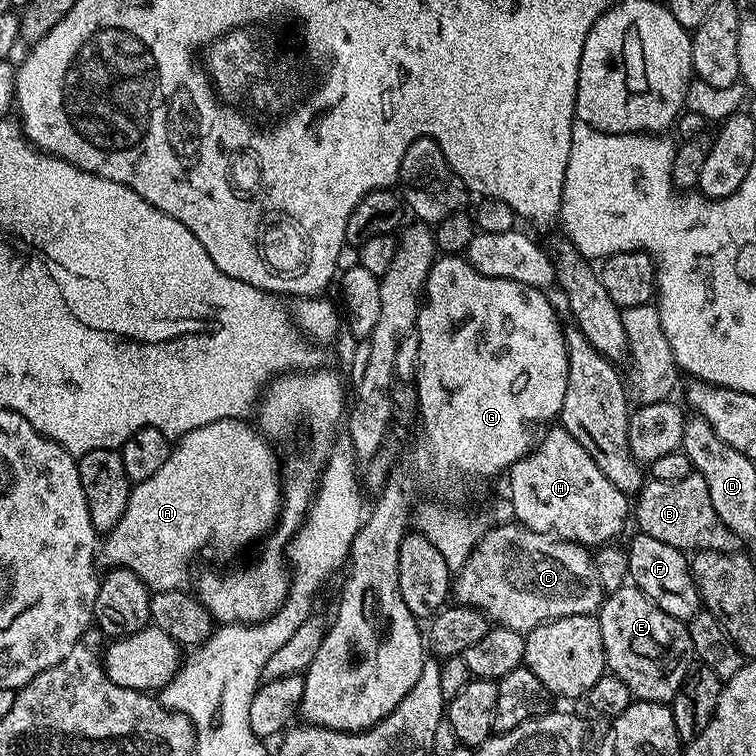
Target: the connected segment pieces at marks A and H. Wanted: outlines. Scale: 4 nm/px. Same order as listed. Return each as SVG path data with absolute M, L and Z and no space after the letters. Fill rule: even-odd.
M243 419L239 420L219 420L218 422L210 422L210 426L198 426L198 430L190 430L186 435L179 437L171 445L166 462L162 462L162 466L155 474L150 474L150 478L141 480L131 485L128 501L126 502L126 510L122 514L122 518L118 518L118 526L114 526L112 531L107 533L105 542L102 544L102 556L109 561L109 565L117 568L125 568L134 574L138 574L138 578L142 578L142 582L148 585L149 589L161 592L162 590L177 591L188 580L188 567L192 564L192 559L199 552L204 552L209 548L216 556L232 556L235 552L243 550L247 544L255 545L261 538L267 537L269 533L275 529L276 522L280 518L280 506L282 503L282 464L276 460L277 449L273 447L267 436L263 432L252 428Z
M552 427L547 429L549 432L541 440L539 437L532 451L512 465L507 473L508 491L506 492L513 502L514 517L530 530L555 534L559 539L570 540L574 544L583 544L589 550L611 545L615 541L612 539L623 530L624 523L627 520L629 523L629 497L622 490L618 490L614 482L606 478L606 474L602 474L598 462L594 462L594 458L578 442L578 438L571 436L565 428Z

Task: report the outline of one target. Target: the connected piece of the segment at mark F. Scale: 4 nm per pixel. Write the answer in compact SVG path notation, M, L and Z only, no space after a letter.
M636 534L632 545L627 545L628 575L631 583L646 594L670 618L689 621L701 611L700 591L692 577L692 566L689 557L674 546L666 546L666 542L658 542L658 538L650 538L643 534Z

